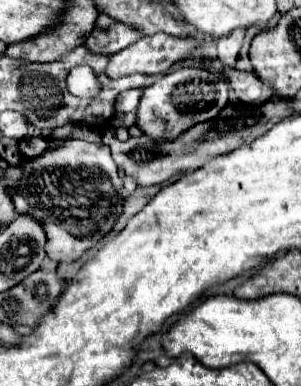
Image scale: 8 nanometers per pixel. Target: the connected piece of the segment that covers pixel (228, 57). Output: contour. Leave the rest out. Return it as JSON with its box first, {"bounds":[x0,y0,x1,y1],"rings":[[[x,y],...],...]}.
{"bounds":[218,29,244,67],"rings":[[[234,29],[234,33],[230,33],[230,37],[222,37],[218,41],[218,61],[222,65],[234,67],[242,39],[244,39],[244,29]]]}

